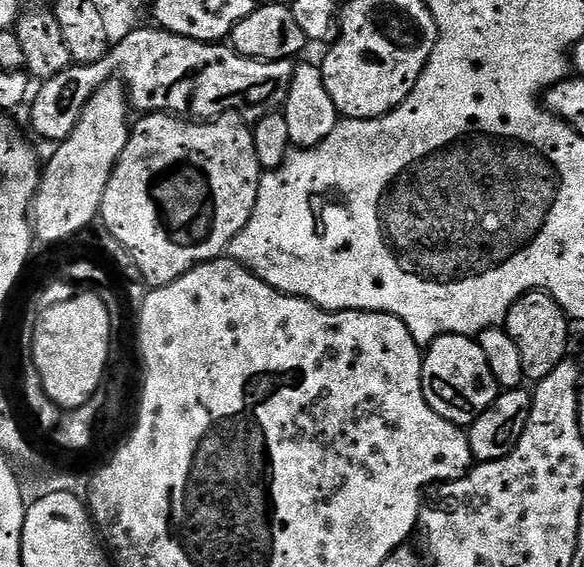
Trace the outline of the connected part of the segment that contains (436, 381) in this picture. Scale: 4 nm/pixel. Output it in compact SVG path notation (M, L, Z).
M442 335L429 344L423 356L423 392L427 404L441 417L456 425L470 425L495 404L501 388L474 338Z

